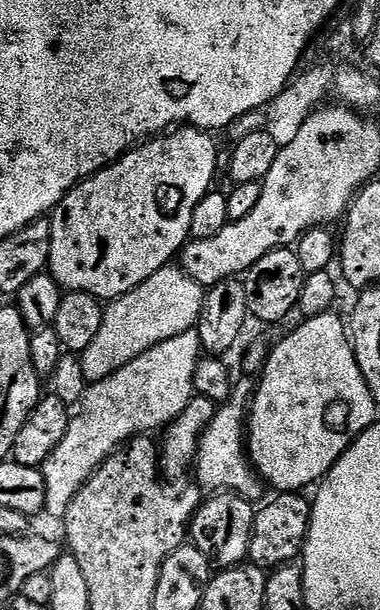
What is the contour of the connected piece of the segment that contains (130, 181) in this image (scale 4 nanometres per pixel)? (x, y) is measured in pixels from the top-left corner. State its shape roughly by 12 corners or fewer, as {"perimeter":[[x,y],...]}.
{"perimeter":[[177,126],[75,185],[48,271],[102,302],[190,239],[217,144]]}

